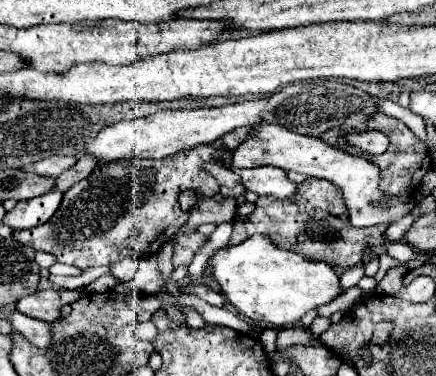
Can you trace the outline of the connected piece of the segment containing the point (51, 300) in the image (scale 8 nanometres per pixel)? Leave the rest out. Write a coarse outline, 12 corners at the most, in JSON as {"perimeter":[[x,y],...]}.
{"perimeter":[[40,290],[16,302],[24,316],[54,322],[80,290]]}

